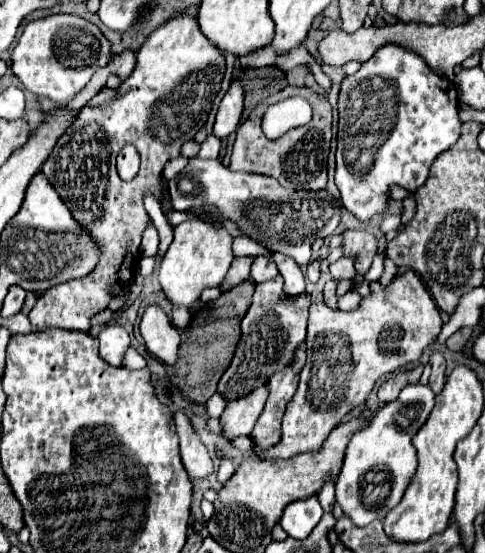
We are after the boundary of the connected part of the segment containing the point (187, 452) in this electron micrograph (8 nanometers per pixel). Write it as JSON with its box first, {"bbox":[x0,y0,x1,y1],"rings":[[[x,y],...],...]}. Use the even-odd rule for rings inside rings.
{"bbox":[174,411,214,479],"rings":[[[184,411],[174,413],[174,423],[176,423],[178,439],[180,439],[180,457],[182,457],[184,469],[194,479],[208,477],[214,471],[212,459],[210,459],[204,443],[200,441],[200,437],[194,433]]]}

